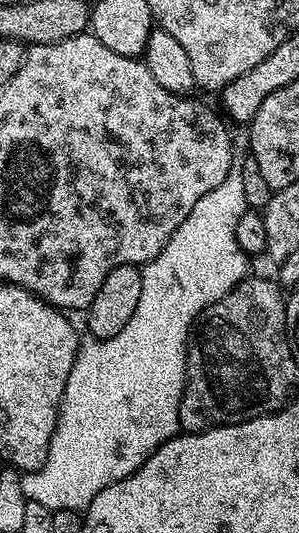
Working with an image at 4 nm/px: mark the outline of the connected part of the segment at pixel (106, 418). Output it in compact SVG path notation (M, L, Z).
M240 171L229 173L215 191L207 191L207 195L191 207L191 215L179 223L163 251L155 255L155 259L145 262L141 269L143 291L139 295L139 307L135 307L135 315L127 319L127 327L123 327L119 335L89 339L86 345L84 342L78 348L71 375L67 375L67 387L61 400L57 426L51 435L47 459L40 469L26 472L21 479L22 487L31 491L32 500L55 503L59 509L84 511L103 487L111 487L111 483L119 483L119 479L131 475L161 444L178 436L189 330L208 305L223 299L223 295L244 281L250 272L250 258L237 239L237 220L246 208L243 175Z

